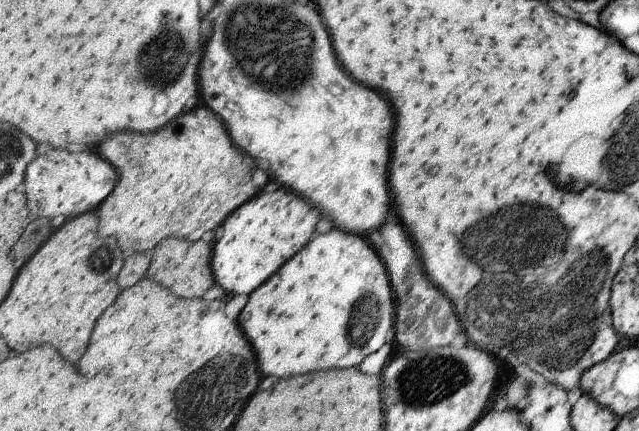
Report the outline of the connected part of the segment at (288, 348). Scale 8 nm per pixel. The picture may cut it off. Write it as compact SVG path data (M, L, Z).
M333 229L325 234L317 234L309 245L305 245L299 253L296 253L287 263L273 273L269 277L269 281L265 281L265 285L261 285L261 289L257 289L257 293L251 292L248 296L245 307L238 315L237 321L243 330L245 337L248 338L252 348L255 350L259 367L265 375L275 375L275 377L293 377L293 375L308 374L311 371L319 371L319 369L333 369L333 367L347 367L347 365L357 365L361 363L369 353L375 353L388 339L392 336L393 327L396 320L395 294L393 293L392 283L389 275L385 273L385 267L381 265L379 257L373 253L373 249L365 243L365 238L357 235L349 235L343 233L339 229Z

